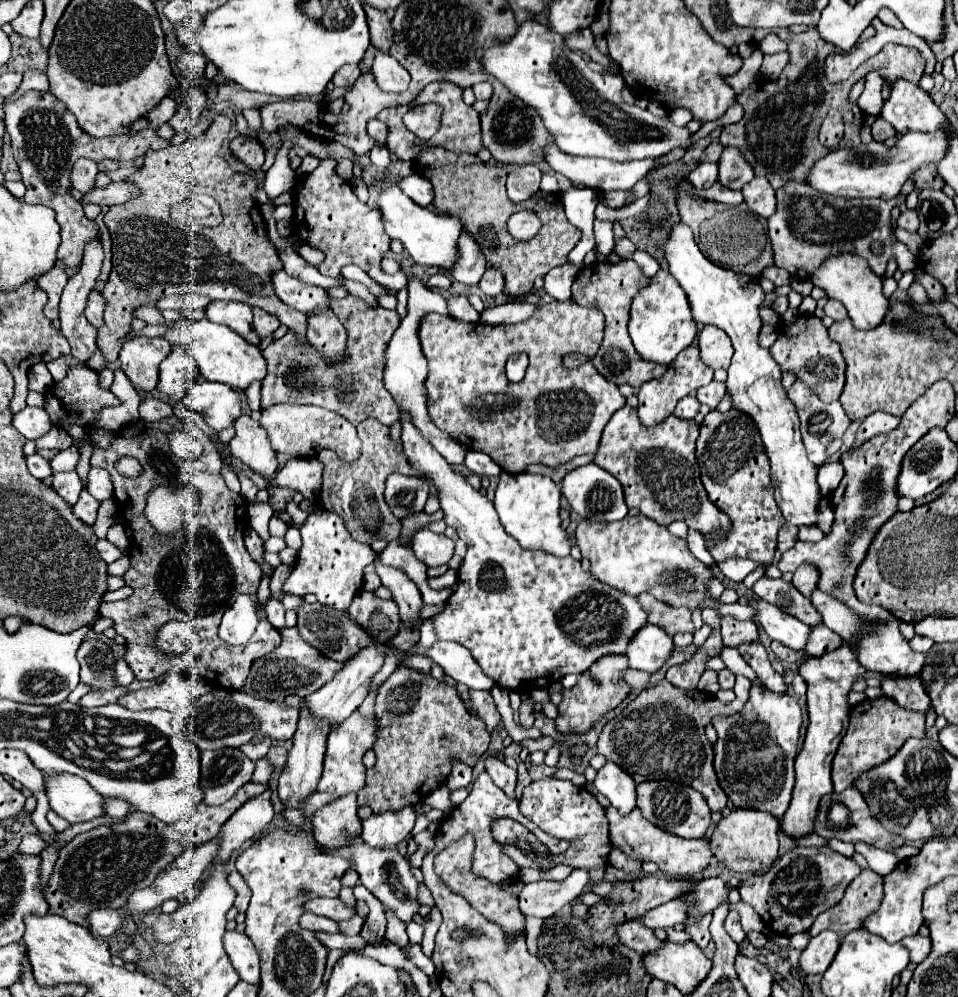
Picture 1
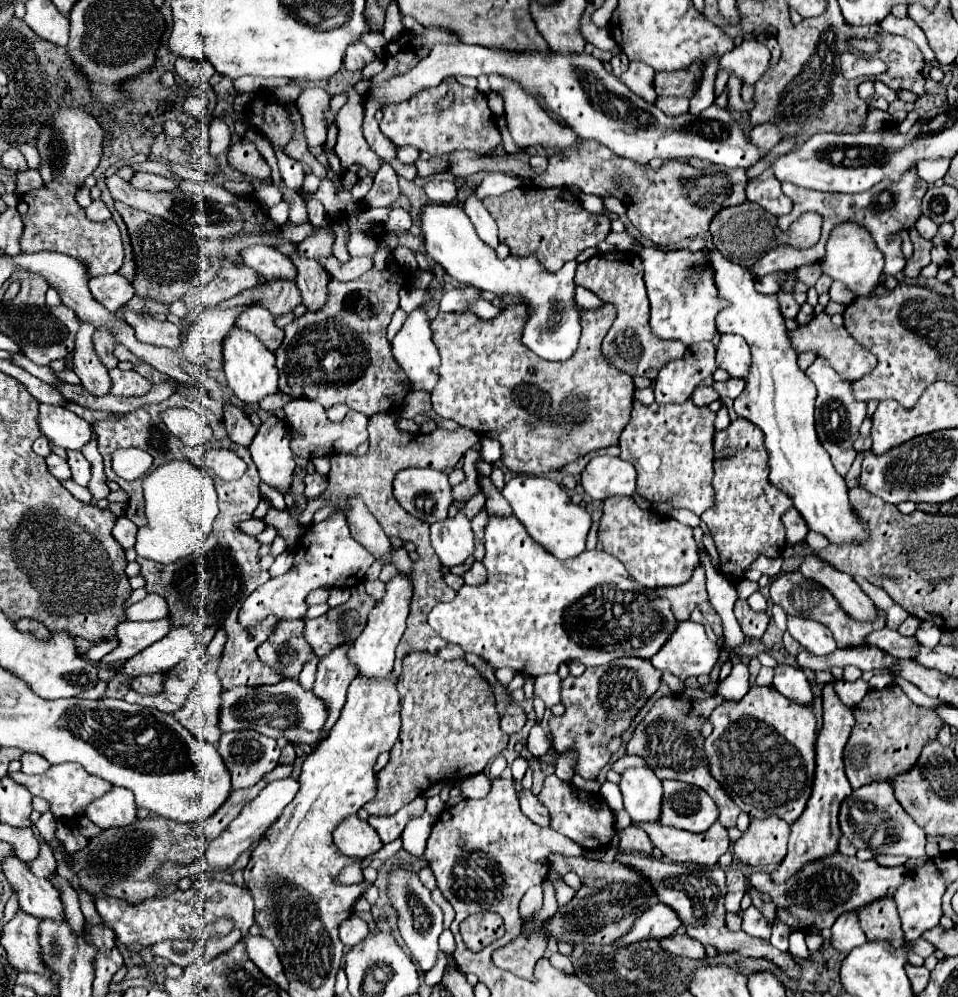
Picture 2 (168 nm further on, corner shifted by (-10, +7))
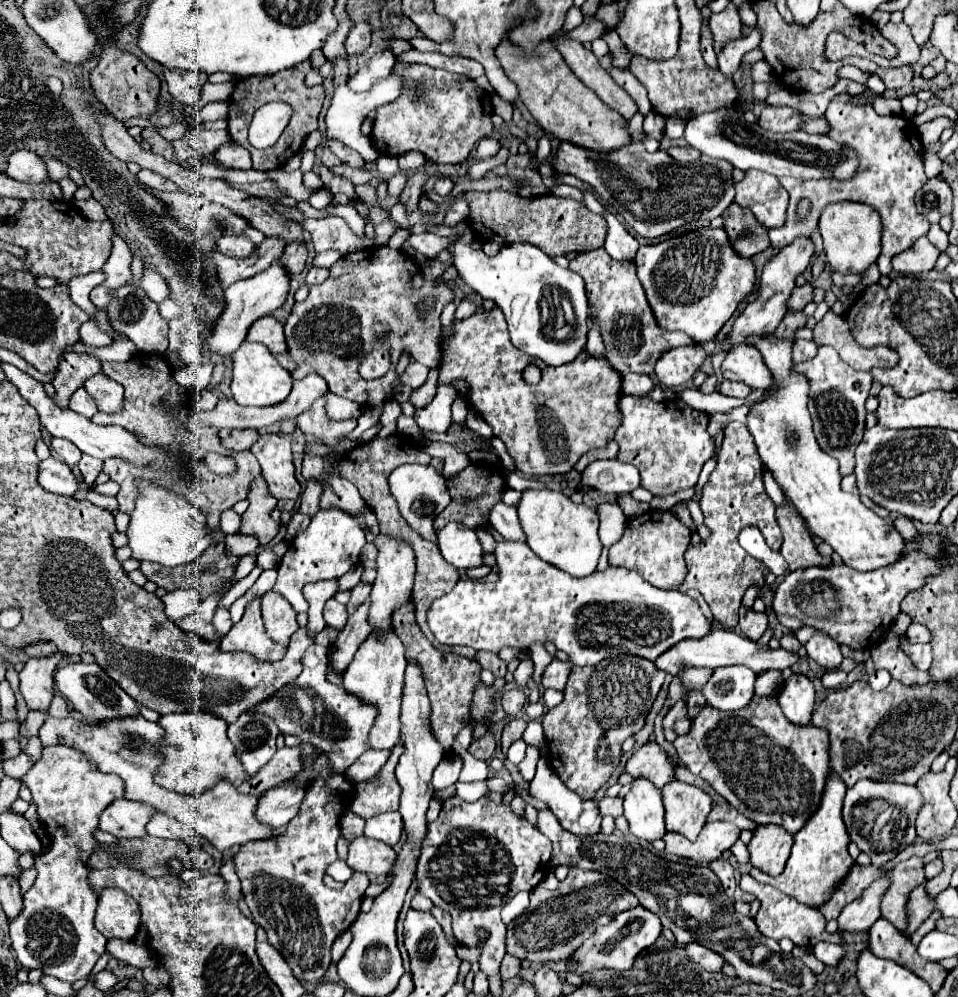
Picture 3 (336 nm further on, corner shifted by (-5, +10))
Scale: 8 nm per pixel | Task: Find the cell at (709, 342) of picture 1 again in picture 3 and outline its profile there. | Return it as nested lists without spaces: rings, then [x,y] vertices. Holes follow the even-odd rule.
[[[736,346],[722,362],[722,376],[726,380],[738,380],[748,384],[752,390],[766,390],[772,384],[772,374],[764,366],[764,358],[754,346]]]

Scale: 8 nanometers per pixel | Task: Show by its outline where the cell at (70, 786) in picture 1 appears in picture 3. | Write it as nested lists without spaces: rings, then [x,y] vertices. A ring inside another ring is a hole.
[[[116,800],[100,816],[100,830],[110,832],[116,838],[144,838],[148,836],[144,826],[156,810],[142,802]]]

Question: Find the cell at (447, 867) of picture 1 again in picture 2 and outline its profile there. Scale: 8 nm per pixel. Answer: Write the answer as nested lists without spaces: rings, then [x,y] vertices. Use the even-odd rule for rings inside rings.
[[[547,880],[543,907],[531,917],[523,917],[521,935],[509,945],[503,945],[501,949],[495,950],[492,954],[493,963],[501,969],[509,969],[518,977],[532,979],[535,961],[543,955],[549,941],[545,925],[555,915],[555,911],[557,911],[555,889],[551,881]],[[527,925],[531,925],[531,929],[527,929]]]

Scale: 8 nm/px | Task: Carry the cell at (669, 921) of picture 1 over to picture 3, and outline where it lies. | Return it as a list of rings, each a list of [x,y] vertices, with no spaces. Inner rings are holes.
[[[636,906],[632,910],[620,912],[620,914],[616,914],[616,918],[612,918],[612,922],[608,922],[604,926],[598,926],[594,930],[594,934],[570,956],[576,966],[572,968],[572,964],[568,964],[566,970],[578,972],[578,974],[586,974],[586,972],[600,970],[600,968],[610,968],[610,970],[620,970],[620,972],[630,970],[636,956],[642,950],[654,946],[660,932],[662,932],[660,918],[656,918],[656,914],[652,914],[644,906]]]

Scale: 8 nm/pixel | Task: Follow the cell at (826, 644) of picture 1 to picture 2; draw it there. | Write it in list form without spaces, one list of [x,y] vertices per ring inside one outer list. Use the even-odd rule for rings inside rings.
[[[889,627],[879,629],[879,631],[871,633],[869,637],[865,637],[865,645],[875,645],[875,647],[883,649],[885,653],[899,657],[899,659],[913,657],[913,643],[915,643],[913,637],[903,637]]]

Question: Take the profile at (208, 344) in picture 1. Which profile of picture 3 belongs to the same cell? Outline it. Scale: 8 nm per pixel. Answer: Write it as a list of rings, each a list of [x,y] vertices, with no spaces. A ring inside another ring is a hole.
[[[242,342],[234,352],[234,378],[232,394],[240,406],[274,406],[284,402],[292,390],[292,376],[280,366],[280,362],[258,342]]]

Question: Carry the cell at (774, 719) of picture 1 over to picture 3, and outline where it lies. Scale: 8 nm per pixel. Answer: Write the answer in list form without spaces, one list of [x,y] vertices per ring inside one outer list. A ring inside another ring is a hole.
[[[754,696],[748,706],[736,712],[720,712],[712,706],[704,706],[692,718],[690,732],[674,740],[674,748],[692,774],[704,778],[746,818],[758,824],[778,824],[790,834],[796,834],[820,808],[824,782],[828,780],[828,774],[832,774],[828,732],[812,724],[796,726],[788,722],[774,696]]]

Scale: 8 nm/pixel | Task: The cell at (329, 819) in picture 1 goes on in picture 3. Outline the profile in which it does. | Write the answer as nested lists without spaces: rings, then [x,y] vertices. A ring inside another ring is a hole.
[[[360,836],[350,842],[348,850],[348,866],[356,872],[386,876],[396,862],[396,852],[392,846],[384,842],[376,842],[372,838]]]

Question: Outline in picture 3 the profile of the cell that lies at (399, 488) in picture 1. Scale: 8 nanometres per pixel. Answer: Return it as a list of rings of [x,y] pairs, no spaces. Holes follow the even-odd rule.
[[[402,464],[390,474],[390,492],[400,506],[400,514],[416,530],[422,538],[436,544],[436,532],[432,528],[434,518],[450,504],[450,494],[444,484],[444,478],[434,470],[434,466],[420,466],[420,464]]]

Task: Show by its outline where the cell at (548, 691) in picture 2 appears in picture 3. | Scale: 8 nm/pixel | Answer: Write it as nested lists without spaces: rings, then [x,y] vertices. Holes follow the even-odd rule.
[[[552,660],[552,664],[546,668],[546,672],[542,676],[542,686],[544,688],[554,688],[554,690],[564,690],[564,684],[568,680],[570,670],[572,670],[570,662]]]

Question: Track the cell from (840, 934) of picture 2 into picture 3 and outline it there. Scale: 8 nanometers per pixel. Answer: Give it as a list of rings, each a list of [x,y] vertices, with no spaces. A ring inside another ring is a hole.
[[[878,878],[878,882],[872,882],[856,902],[848,904],[842,914],[838,916],[840,930],[844,932],[864,932],[870,930],[870,926],[882,916],[880,912],[880,898],[884,896],[884,890],[888,890],[888,878]]]

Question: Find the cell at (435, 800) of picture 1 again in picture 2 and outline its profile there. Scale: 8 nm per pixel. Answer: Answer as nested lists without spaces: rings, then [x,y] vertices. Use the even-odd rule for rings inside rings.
[[[477,773],[477,775],[471,775],[463,781],[457,783],[459,789],[461,789],[461,795],[463,797],[485,797],[491,788],[491,780],[484,773]]]

